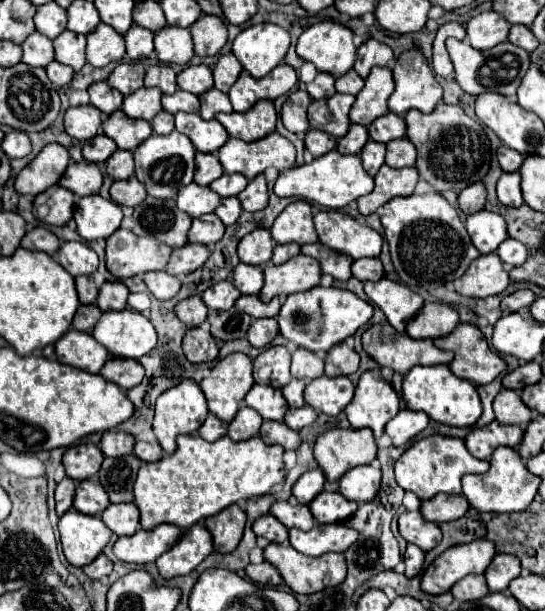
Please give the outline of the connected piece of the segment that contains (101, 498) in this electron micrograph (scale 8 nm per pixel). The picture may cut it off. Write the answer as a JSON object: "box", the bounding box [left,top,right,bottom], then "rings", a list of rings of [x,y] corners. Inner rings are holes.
{"box":[73,478,109,516],"rings":[[[89,478],[89,480],[83,480],[77,484],[73,506],[83,514],[97,516],[99,512],[103,512],[109,506],[109,498],[107,498],[107,492],[103,490],[103,486],[99,486],[99,480]]]}

